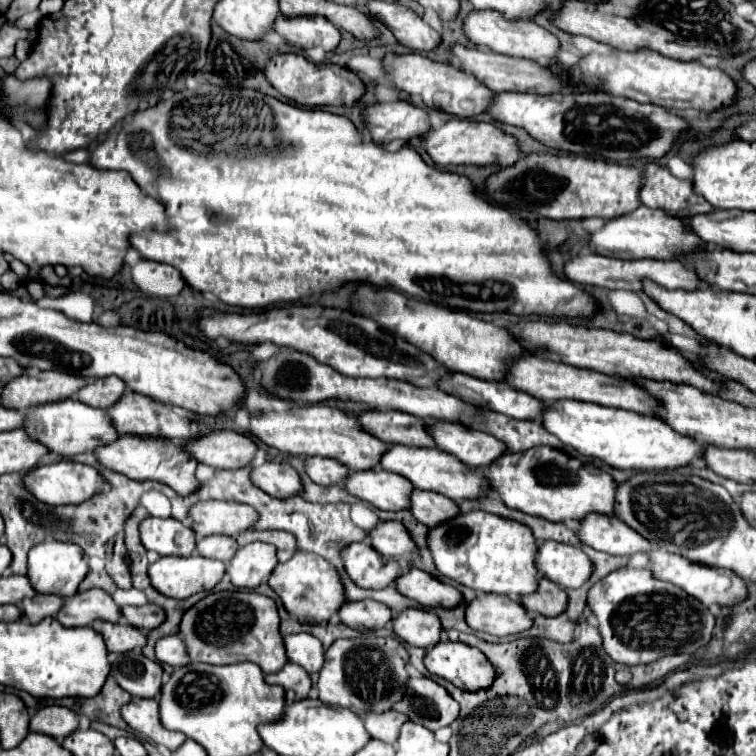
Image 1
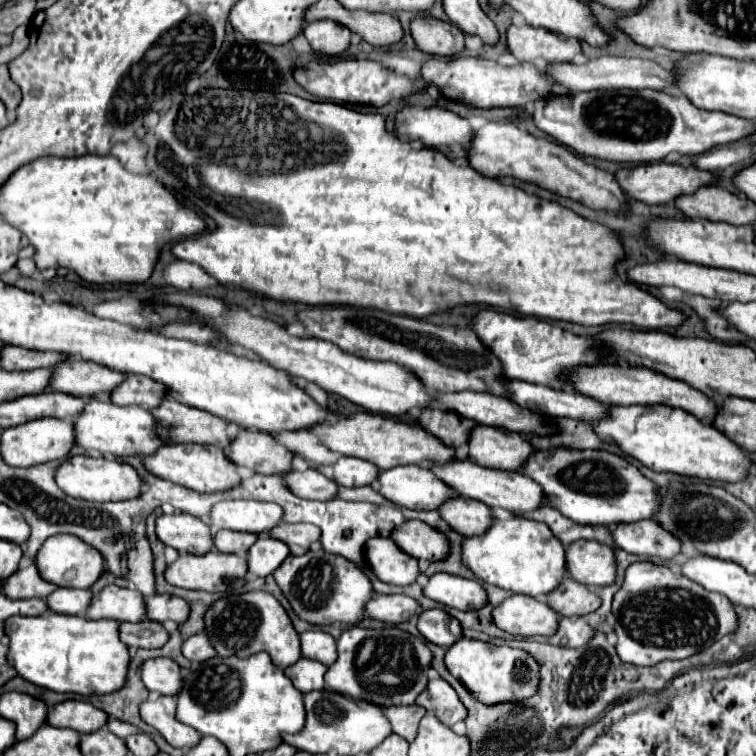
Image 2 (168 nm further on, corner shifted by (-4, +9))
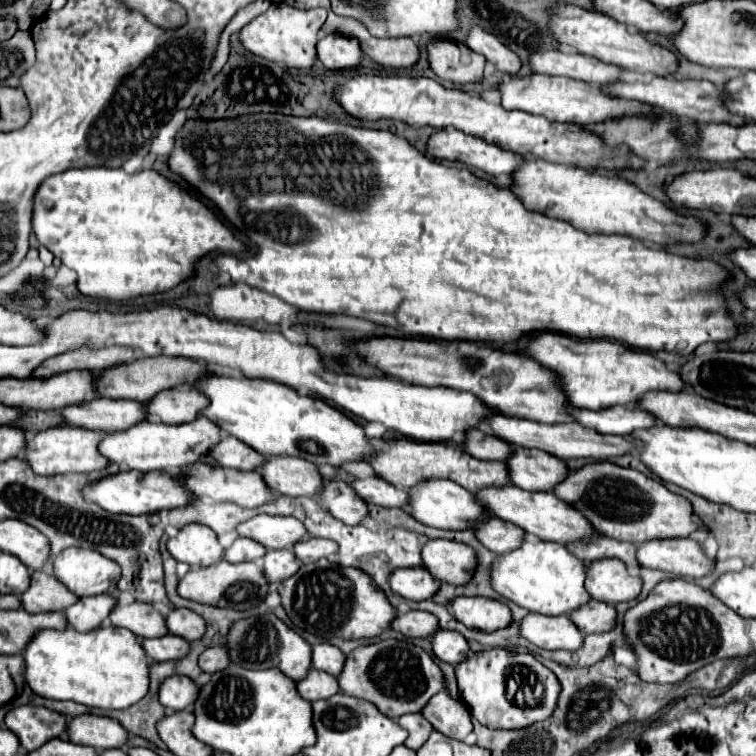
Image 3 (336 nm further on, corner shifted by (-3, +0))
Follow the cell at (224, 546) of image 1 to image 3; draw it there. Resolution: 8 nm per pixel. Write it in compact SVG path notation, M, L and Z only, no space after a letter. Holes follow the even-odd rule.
M235 539L235 543L225 549L225 555L223 559L225 561L231 561L231 563L241 563L241 561L261 561L261 557L265 555L265 547L259 545L257 541L253 539Z

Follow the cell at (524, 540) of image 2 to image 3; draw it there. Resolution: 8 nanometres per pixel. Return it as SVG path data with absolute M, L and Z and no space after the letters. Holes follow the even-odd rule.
M523 539L521 547L497 557L489 569L491 587L505 599L541 615L567 615L591 597L583 587L585 565L561 543Z

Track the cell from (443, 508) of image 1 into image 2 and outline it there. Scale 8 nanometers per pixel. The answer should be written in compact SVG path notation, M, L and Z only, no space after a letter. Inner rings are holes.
M464 498L464 500L450 500L448 504L440 506L440 516L460 534L464 536L480 536L492 524L492 510L478 500Z

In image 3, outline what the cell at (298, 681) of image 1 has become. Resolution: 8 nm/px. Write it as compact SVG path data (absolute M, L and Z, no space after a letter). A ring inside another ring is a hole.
M309 669L307 677L297 681L297 691L303 699L313 703L313 701L327 699L339 693L339 685L337 685L337 679L331 677L329 673L319 671L319 669Z

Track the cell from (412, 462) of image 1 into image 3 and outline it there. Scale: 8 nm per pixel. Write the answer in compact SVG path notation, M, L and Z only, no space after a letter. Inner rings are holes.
M507 485L507 487L485 487L479 489L475 493L475 501L479 501L479 505L487 511L497 515L503 521L509 521L517 527L521 527L525 533L531 533L543 541L555 541L555 543L563 543L567 545L569 541L587 541L595 535L595 531L591 529L591 525L587 523L587 519L571 509L571 505L567 505L565 501L559 501L555 495L551 495L549 491L523 491L515 485Z

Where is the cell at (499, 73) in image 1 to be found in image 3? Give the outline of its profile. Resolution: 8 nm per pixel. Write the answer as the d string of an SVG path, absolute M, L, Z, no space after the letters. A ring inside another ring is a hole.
M653 77L649 83L629 83L629 81L613 81L605 87L601 87L601 91L609 97L619 97L619 99L633 99L645 105L653 105L659 107L667 113L675 113L679 117L691 119L691 121L699 121L699 123L731 123L731 125L743 125L745 121L741 117L731 115L727 109L723 109L723 99L721 99L721 89L715 87L709 81L699 81L699 79L675 79L675 77Z

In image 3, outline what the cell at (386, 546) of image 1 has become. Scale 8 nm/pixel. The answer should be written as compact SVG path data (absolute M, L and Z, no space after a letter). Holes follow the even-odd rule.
M427 539L421 545L421 559L437 581L453 585L467 583L475 569L473 549L449 539Z

